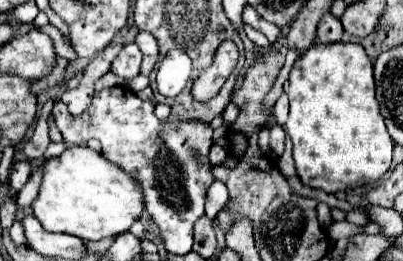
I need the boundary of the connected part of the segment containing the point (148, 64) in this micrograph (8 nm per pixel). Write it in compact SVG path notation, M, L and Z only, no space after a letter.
M140 31L140 33L136 35L136 41L134 41L134 43L140 47L140 51L142 51L142 55L144 55L142 75L150 75L150 71L154 69L154 65L156 65L156 61L158 61L158 43L156 43L156 39L154 39L150 33L146 33L146 31Z

